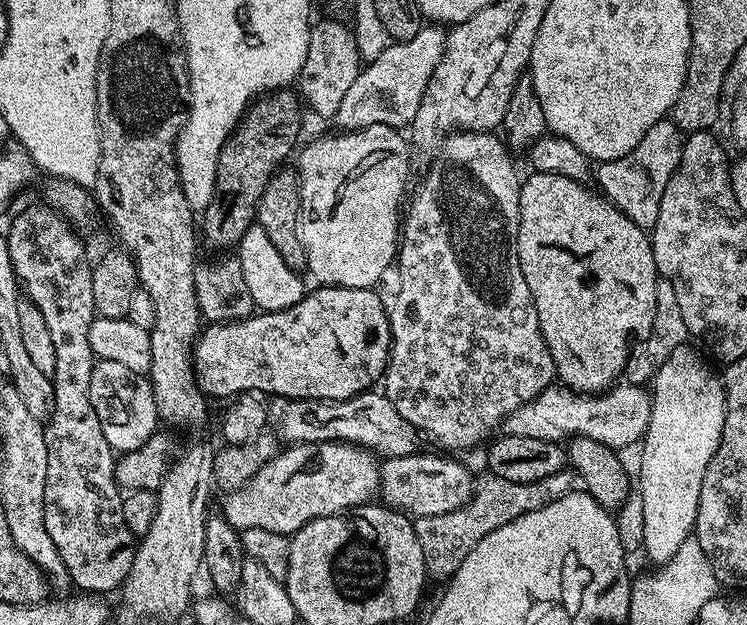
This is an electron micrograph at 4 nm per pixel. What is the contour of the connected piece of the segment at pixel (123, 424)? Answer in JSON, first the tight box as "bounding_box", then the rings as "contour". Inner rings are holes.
{"bounding_box":[90,360,158,453],"contour":[[[97,360],[94,374],[90,374],[90,402],[94,402],[94,414],[98,414],[98,422],[102,422],[102,434],[106,434],[113,453],[138,450],[138,446],[158,431],[152,381],[147,375],[122,366],[122,362]]]}

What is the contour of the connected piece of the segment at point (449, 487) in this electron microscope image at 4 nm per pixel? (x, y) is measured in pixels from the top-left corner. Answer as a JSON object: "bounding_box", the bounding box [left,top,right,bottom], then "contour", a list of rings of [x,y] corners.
{"bounding_box":[378,450,474,517],"contour":[[[417,450],[409,456],[389,456],[381,463],[378,496],[387,507],[411,514],[413,517],[433,516],[458,510],[471,500],[474,487],[473,473],[468,473],[466,465],[451,460],[448,457],[451,455],[432,452]]]}

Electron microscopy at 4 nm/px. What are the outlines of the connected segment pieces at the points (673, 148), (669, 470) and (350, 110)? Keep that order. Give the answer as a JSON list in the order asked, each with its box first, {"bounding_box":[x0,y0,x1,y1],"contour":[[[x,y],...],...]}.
[{"bounding_box":[594,118,684,230],"contour":[[[665,118],[654,122],[650,130],[646,130],[646,138],[617,160],[603,161],[595,169],[594,180],[599,191],[608,197],[609,202],[616,205],[622,214],[630,218],[639,228],[650,230],[654,222],[658,222],[658,210],[662,206],[662,194],[666,191],[666,182],[670,182],[670,174],[678,166],[678,158],[682,158],[684,136],[680,128]]]},{"bounding_box":[638,343,725,566],"contour":[[[689,343],[680,344],[675,347],[667,356],[666,361],[662,366],[658,368],[653,375],[652,385],[650,388],[650,395],[652,398],[650,422],[647,424],[647,430],[644,432],[640,442],[642,446],[642,454],[638,462],[638,499],[642,506],[642,512],[644,516],[644,542],[643,553],[647,554],[650,561],[656,563],[656,566],[663,566],[678,552],[679,546],[682,546],[682,542],[688,540],[691,537],[692,531],[695,529],[698,498],[701,497],[702,481],[705,478],[705,472],[710,464],[710,459],[717,453],[717,448],[721,444],[722,438],[722,426],[725,425],[725,392],[724,383],[721,375],[711,368],[709,362]]]},{"bounding_box":[334,26,445,132],"contour":[[[422,26],[414,38],[389,43],[378,58],[367,61],[338,107],[334,117],[335,127],[355,132],[357,128],[371,124],[411,125],[414,114],[418,114],[422,94],[426,94],[426,86],[434,74],[434,66],[438,66],[444,53],[445,35],[443,27]]]}]

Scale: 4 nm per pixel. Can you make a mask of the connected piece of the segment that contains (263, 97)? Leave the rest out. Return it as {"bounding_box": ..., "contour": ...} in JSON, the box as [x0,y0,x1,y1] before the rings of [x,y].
{"bounding_box":[202,87,305,250],"contour":[[[286,87],[279,92],[265,92],[257,96],[221,150],[214,194],[202,209],[202,236],[208,239],[210,247],[224,248],[220,250],[237,247],[256,219],[256,207],[268,187],[268,177],[287,161],[284,159],[291,154],[292,147],[294,152],[301,143],[300,127],[304,124],[305,109],[301,97],[292,91],[291,87]]]}

